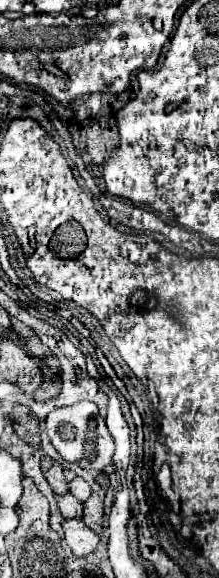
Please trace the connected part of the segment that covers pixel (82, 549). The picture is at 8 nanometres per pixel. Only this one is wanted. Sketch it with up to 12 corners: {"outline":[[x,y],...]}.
{"outline":[[82,519],[62,523],[76,557],[96,551],[100,537]]}

